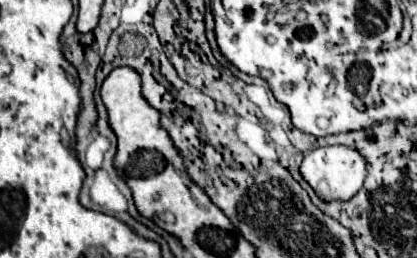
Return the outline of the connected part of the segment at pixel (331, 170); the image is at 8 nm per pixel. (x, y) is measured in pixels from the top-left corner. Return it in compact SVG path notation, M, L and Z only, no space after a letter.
M337 145L337 147L319 147L305 155L301 167L301 177L311 185L311 189L317 193L317 197L325 203L329 201L349 201L357 191L363 187L365 181L365 159L349 147Z

